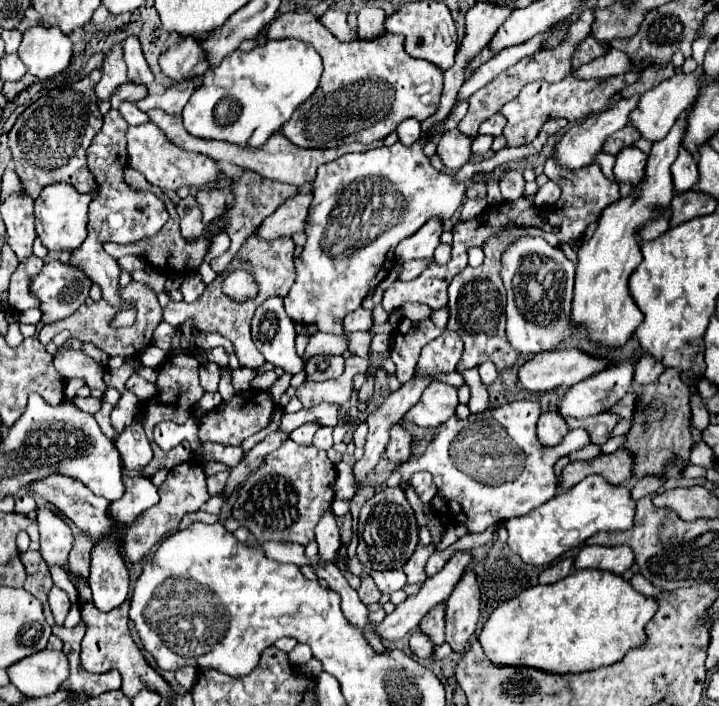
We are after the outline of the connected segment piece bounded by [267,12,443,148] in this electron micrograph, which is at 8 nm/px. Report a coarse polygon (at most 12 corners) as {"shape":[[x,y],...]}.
{"shape":[[313,12],[269,38],[323,58],[281,132],[301,148],[371,144],[429,118],[443,72],[405,38],[339,42]]}

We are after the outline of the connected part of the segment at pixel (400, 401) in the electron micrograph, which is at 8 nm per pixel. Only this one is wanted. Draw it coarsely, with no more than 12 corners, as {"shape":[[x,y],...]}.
{"shape":[[415,376],[367,414],[365,456],[353,468],[355,482],[375,468],[389,428],[401,422],[431,378]]}

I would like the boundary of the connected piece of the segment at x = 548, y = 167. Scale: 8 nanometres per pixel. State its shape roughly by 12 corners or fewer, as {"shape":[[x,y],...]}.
{"shape":[[545,162],[561,200],[539,216],[581,238],[619,196],[599,164],[577,172]]}

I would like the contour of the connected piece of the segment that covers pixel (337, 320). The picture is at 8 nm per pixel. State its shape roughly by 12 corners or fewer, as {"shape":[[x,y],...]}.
{"shape":[[421,142],[317,168],[285,310],[345,336],[343,318],[395,266],[395,246],[451,220],[473,180]]}

